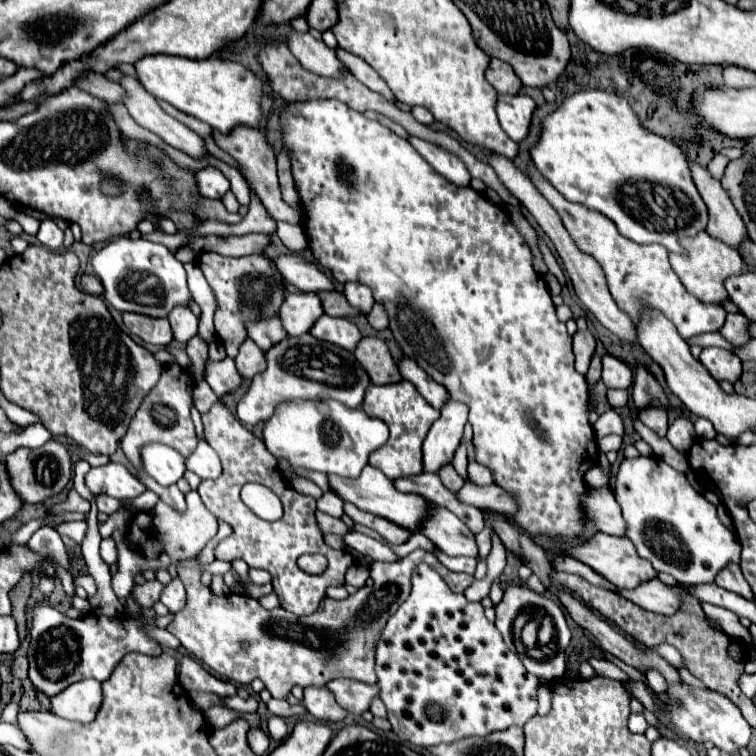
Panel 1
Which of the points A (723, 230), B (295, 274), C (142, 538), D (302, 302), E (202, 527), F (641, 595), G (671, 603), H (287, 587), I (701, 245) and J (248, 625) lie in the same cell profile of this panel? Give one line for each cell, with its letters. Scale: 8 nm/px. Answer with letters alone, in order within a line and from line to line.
A
B
C E
D
F G
H
I
J

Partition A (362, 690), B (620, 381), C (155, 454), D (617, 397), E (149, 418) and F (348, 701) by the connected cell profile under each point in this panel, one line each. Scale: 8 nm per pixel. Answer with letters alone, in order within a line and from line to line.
A F
B
C
D
E

